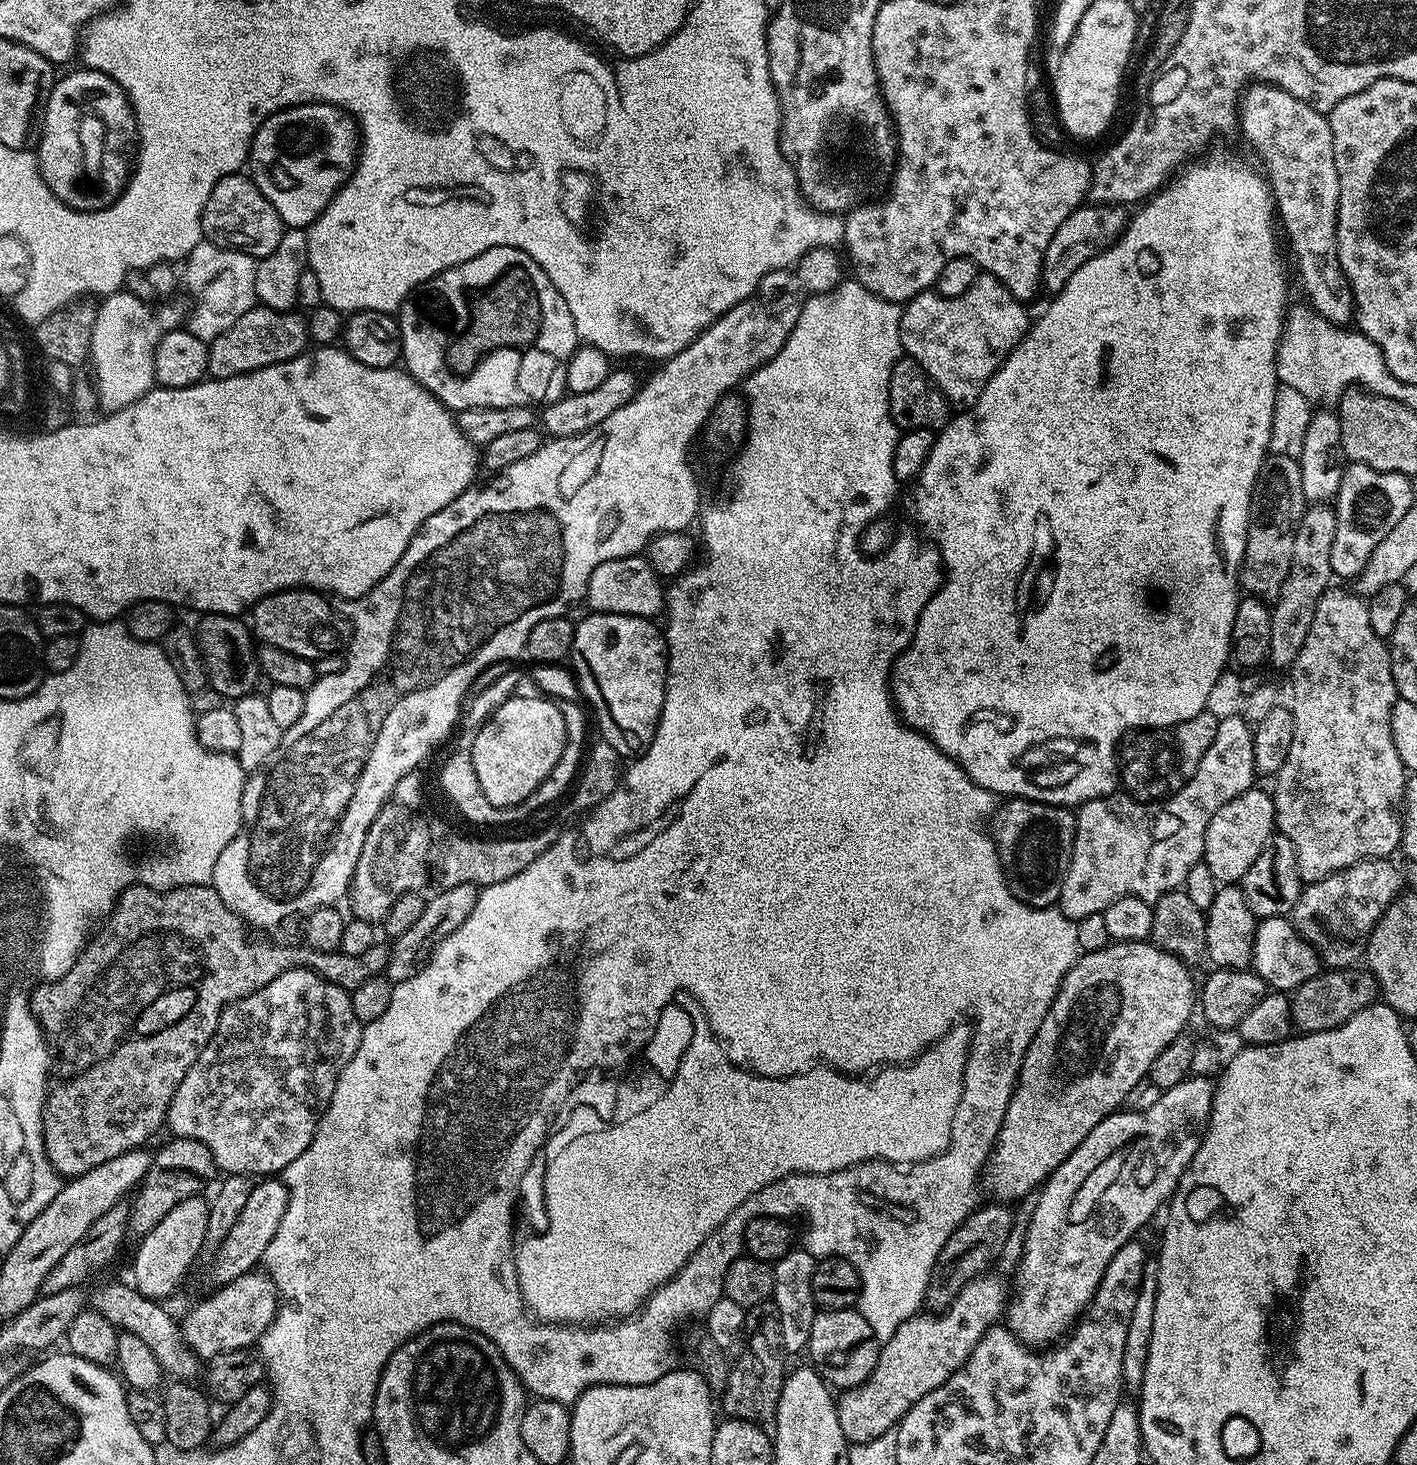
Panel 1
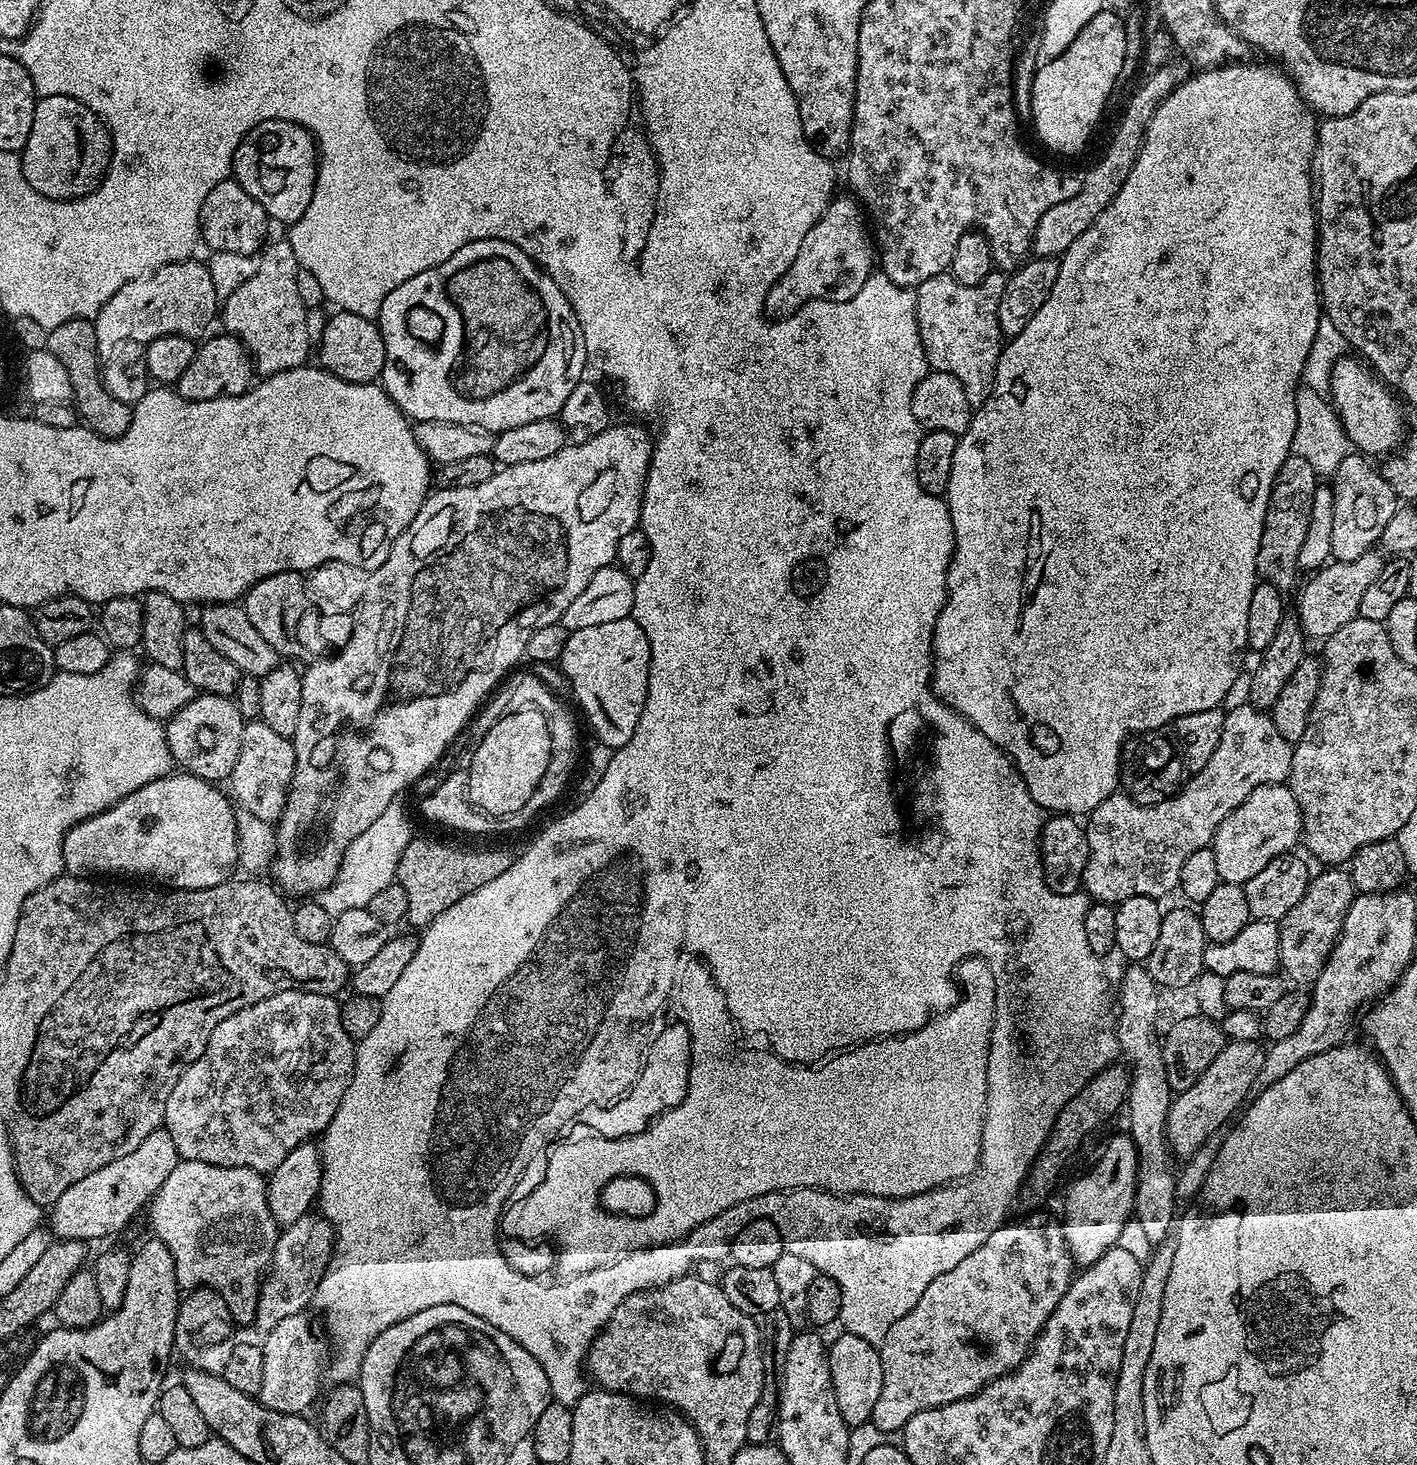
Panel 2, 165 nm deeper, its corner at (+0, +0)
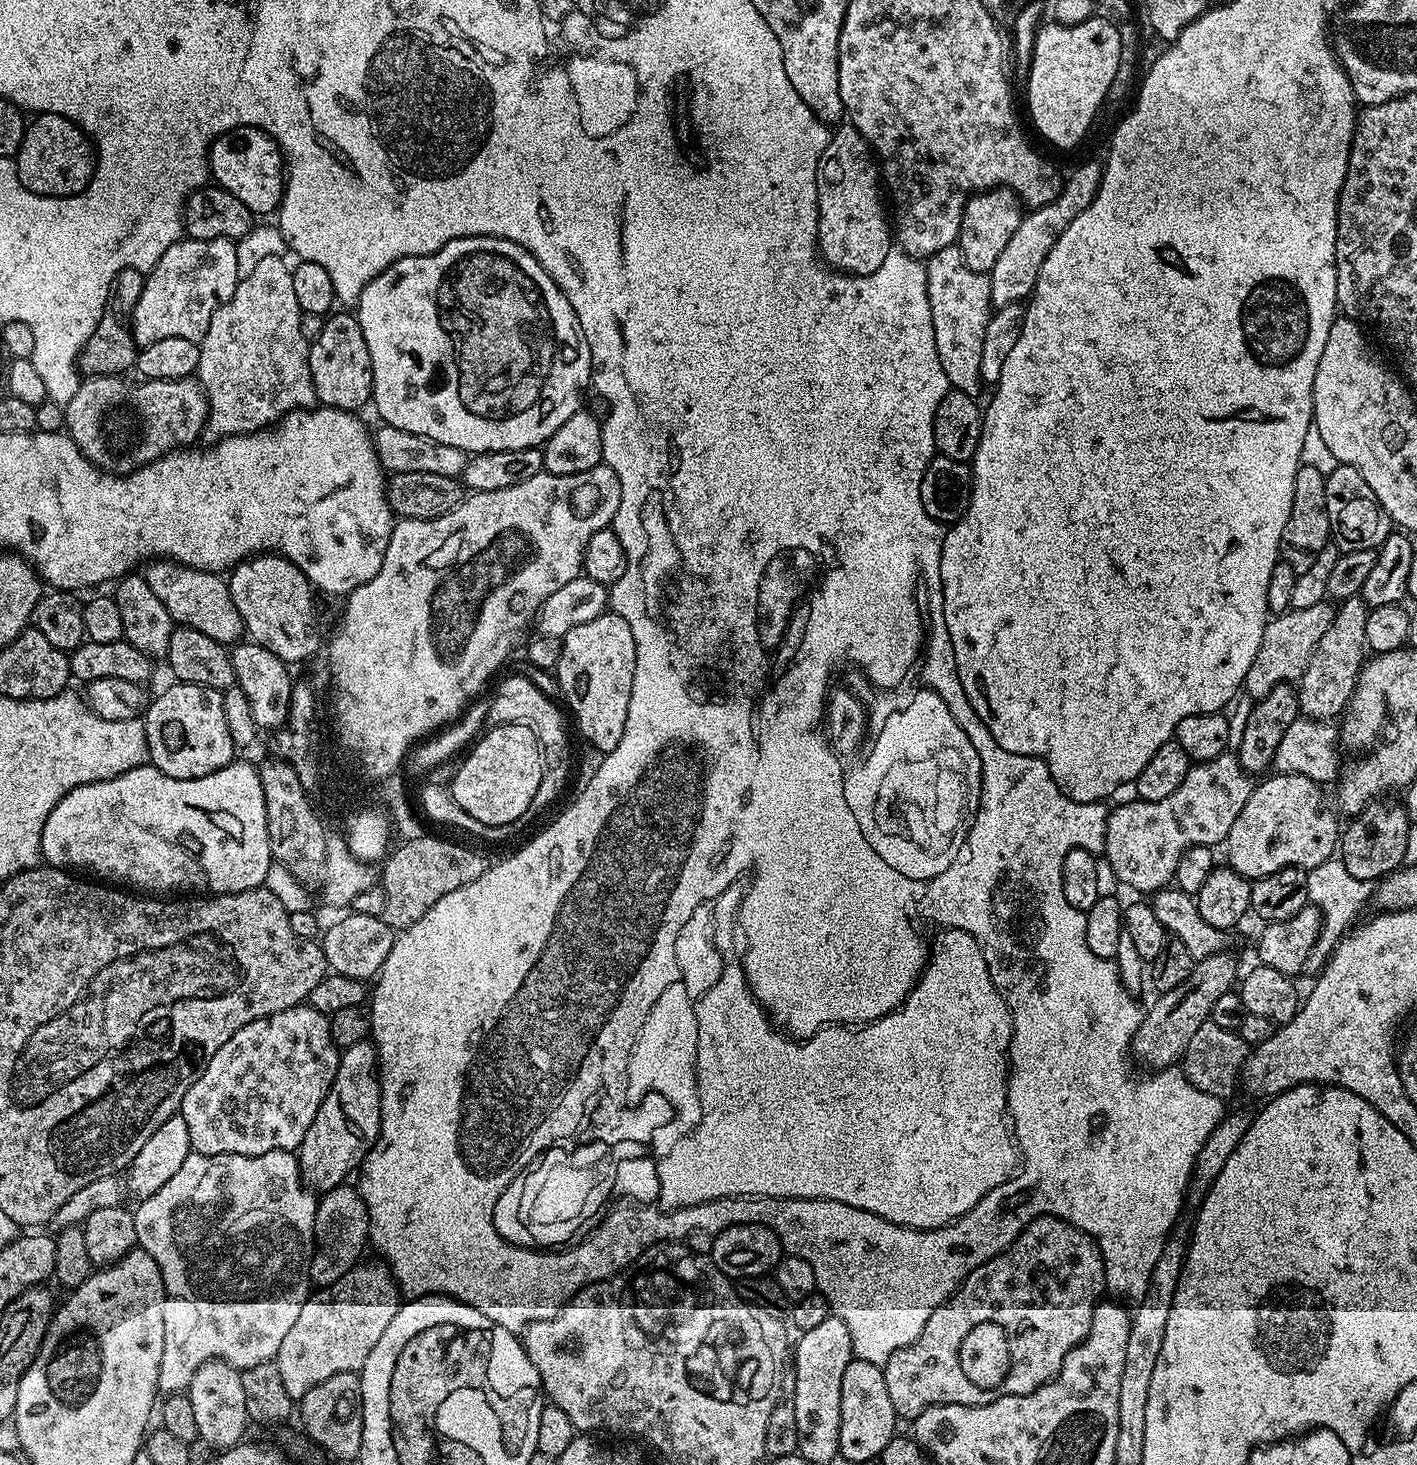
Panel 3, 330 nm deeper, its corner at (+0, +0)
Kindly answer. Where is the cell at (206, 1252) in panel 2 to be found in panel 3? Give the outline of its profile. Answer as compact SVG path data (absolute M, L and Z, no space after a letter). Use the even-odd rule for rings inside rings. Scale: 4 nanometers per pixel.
M270 1150L266 1154L257 1156L243 1156L242 1154L198 1154L192 1152L186 1162L182 1162L182 1167L178 1169L178 1174L162 1186L162 1190L154 1190L150 1198L139 1201L134 1208L134 1226L136 1227L136 1243L143 1248L154 1262L158 1262L158 1270L162 1274L164 1283L164 1294L167 1299L164 1301L164 1337L162 1338L162 1366L158 1366L158 1389L164 1394L183 1393L198 1374L201 1364L208 1361L208 1334L212 1334L212 1326L216 1326L216 1310L220 1310L226 1304L226 1316L220 1320L220 1326L230 1326L232 1332L236 1332L240 1324L240 1314L238 1310L242 1306L248 1306L252 1302L250 1296L258 1298L270 1298L270 1306L286 1316L288 1324L294 1324L298 1319L298 1314L302 1311L302 1306L308 1301L310 1295L310 1281L308 1279L308 1261L312 1259L312 1235L314 1234L314 1214L316 1213L317 1197L306 1187L300 1178L300 1161L293 1153L283 1152L282 1150Z

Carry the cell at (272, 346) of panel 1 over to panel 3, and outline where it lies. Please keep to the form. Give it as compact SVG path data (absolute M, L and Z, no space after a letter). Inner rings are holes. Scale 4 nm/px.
M120 376L85 379L63 409L63 427L84 457L118 476L135 472L162 458L165 452L195 445L208 422L208 399L195 379L141 379L139 383L127 384Z

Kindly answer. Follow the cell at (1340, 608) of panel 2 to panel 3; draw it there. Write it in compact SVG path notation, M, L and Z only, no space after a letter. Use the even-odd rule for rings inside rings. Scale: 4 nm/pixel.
M1325 602L1318 606L1292 608L1273 615L1262 634L1262 646L1258 646L1258 654L1244 679L1243 691L1249 692L1253 701L1258 701L1270 694L1274 686L1299 682L1310 662L1313 650L1318 646L1318 638L1326 634L1335 613L1336 608Z

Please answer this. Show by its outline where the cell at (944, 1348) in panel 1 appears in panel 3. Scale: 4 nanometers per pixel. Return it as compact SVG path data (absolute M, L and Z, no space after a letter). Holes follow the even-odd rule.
M1042 1215L1038 1217L1034 1222L1030 1222L1030 1226L1024 1228L1024 1233L1012 1243L1007 1252L990 1258L990 1262L974 1269L960 1283L960 1289L945 1304L938 1306L938 1310L934 1310L934 1314L930 1314L930 1322L926 1322L926 1326L922 1326L922 1334L918 1334L914 1343L898 1350L884 1363L882 1367L886 1378L886 1391L890 1393L890 1402L894 1402L897 1417L904 1419L905 1416L908 1422L912 1422L915 1421L918 1414L939 1404L957 1404L973 1408L976 1404L989 1404L1003 1396L1030 1394L1041 1388L1043 1384L1049 1384L1060 1372L1062 1362L1066 1362L1066 1354L1070 1354L1070 1350L1074 1350L1074 1346L1081 1344L1086 1338L1086 1334L1090 1334L1090 1324L1094 1322L1094 1310L1105 1292L1104 1259L1091 1236L1086 1235L1080 1228L1075 1228L1067 1220L1059 1220L1057 1216Z

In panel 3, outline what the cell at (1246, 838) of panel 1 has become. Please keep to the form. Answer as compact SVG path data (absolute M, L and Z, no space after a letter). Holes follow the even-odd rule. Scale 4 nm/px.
M1272 774L1264 779L1268 778L1253 787L1246 806L1242 806L1242 814L1234 818L1226 841L1227 867L1251 881L1283 868L1307 870L1333 859L1342 833L1342 824L1336 821L1337 813L1330 804L1328 809L1320 793L1321 785L1298 774Z

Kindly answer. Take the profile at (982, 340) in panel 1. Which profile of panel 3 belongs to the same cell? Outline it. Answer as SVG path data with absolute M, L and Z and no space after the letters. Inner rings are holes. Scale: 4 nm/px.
M956 244L927 257L924 269L930 298L930 318L934 326L934 346L938 346L938 362L942 362L942 370L946 370L946 378L955 391L973 398L979 397L982 389L979 374L982 340L994 311L988 273L970 270L962 258L962 250Z

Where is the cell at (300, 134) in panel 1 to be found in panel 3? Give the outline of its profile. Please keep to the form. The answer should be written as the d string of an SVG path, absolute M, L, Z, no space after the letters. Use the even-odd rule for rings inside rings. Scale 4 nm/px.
M235 128L222 134L208 153L210 176L219 187L225 188L238 202L244 203L257 217L275 213L284 197L286 165L275 140L260 128Z

